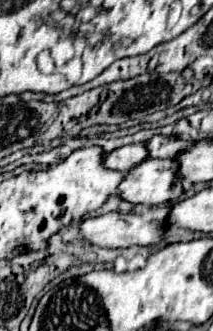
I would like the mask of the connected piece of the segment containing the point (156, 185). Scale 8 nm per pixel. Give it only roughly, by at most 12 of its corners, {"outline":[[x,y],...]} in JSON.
{"outline":[[147,159],[127,171],[129,203],[167,203],[183,193],[177,159]]}

